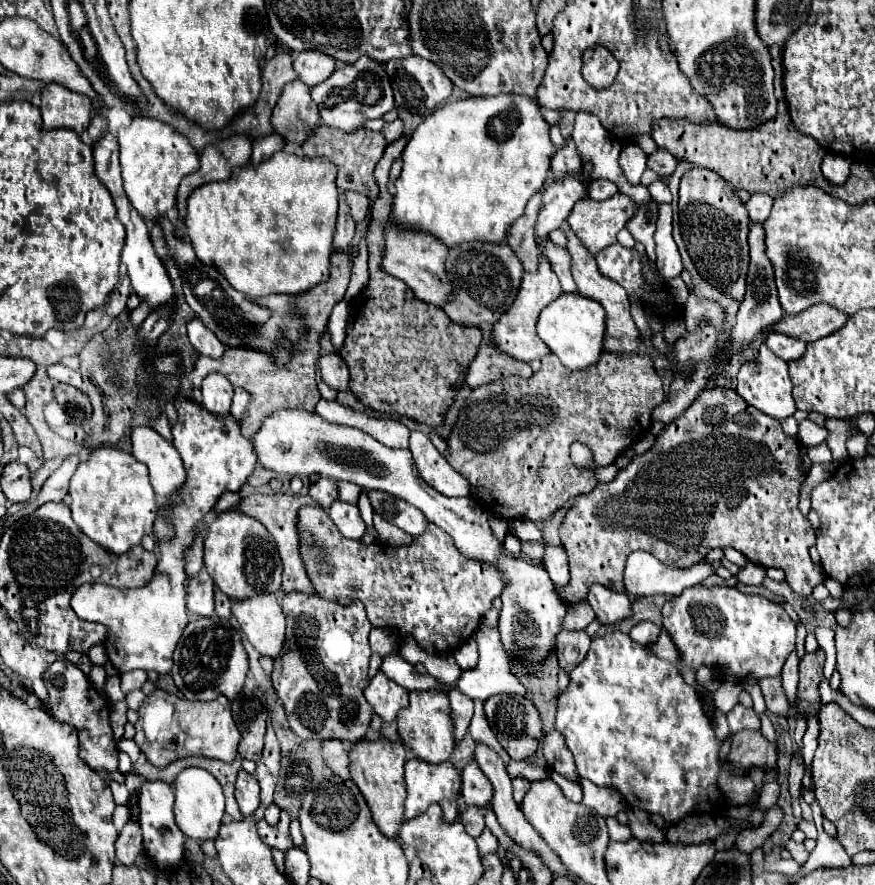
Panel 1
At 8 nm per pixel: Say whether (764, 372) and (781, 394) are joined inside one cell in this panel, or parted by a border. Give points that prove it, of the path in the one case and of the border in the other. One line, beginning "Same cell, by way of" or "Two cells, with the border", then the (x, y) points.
Same cell, by way of (775, 390)

